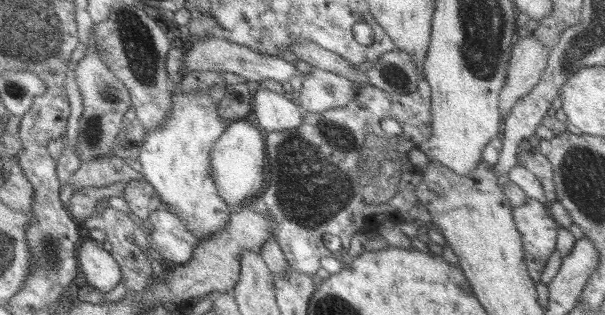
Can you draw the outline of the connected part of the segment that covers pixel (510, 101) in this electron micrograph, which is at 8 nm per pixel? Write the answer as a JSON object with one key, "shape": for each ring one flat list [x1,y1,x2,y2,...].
{"shape":[[533,32,516,38,499,94,498,108,504,118,537,85,547,66,549,51]]}

